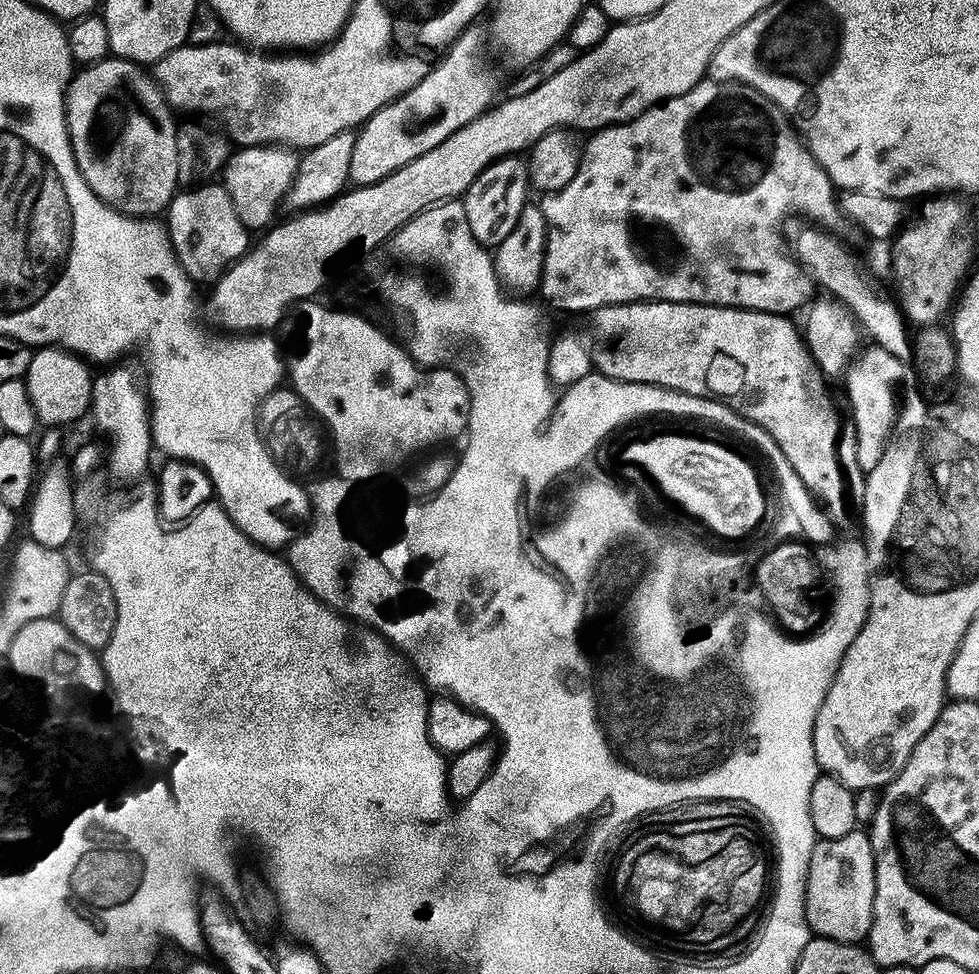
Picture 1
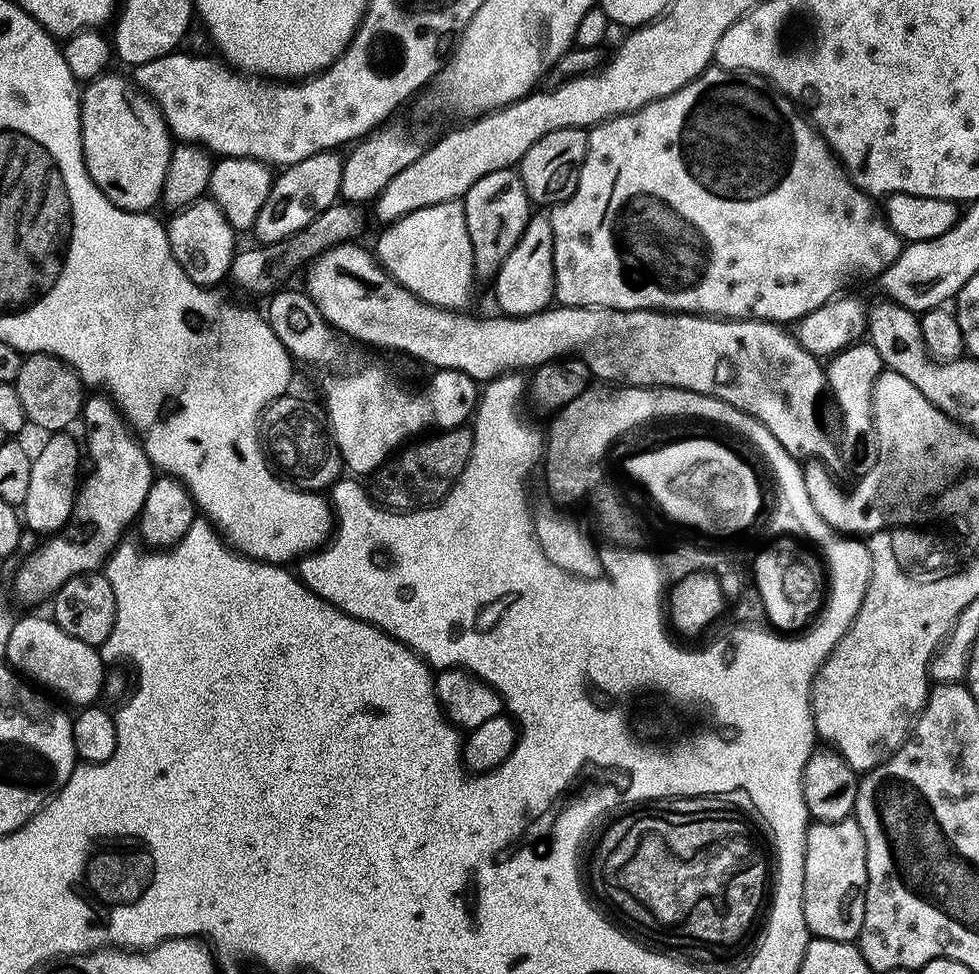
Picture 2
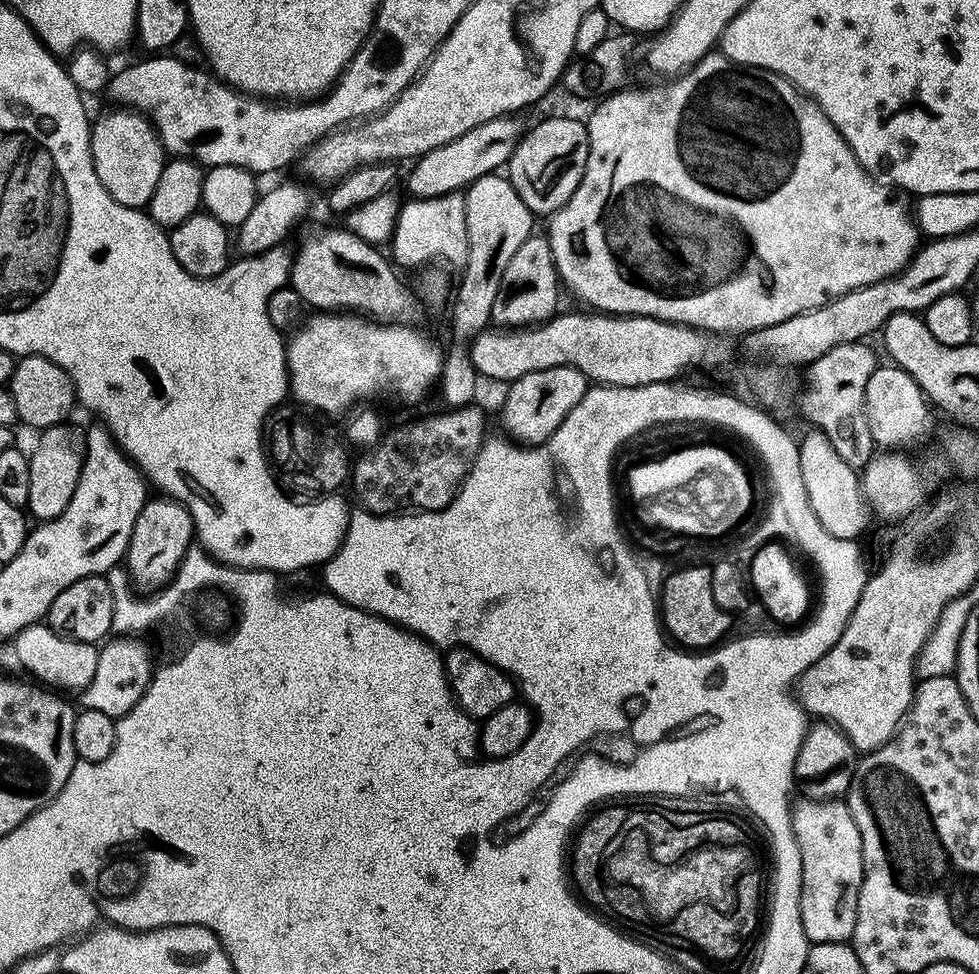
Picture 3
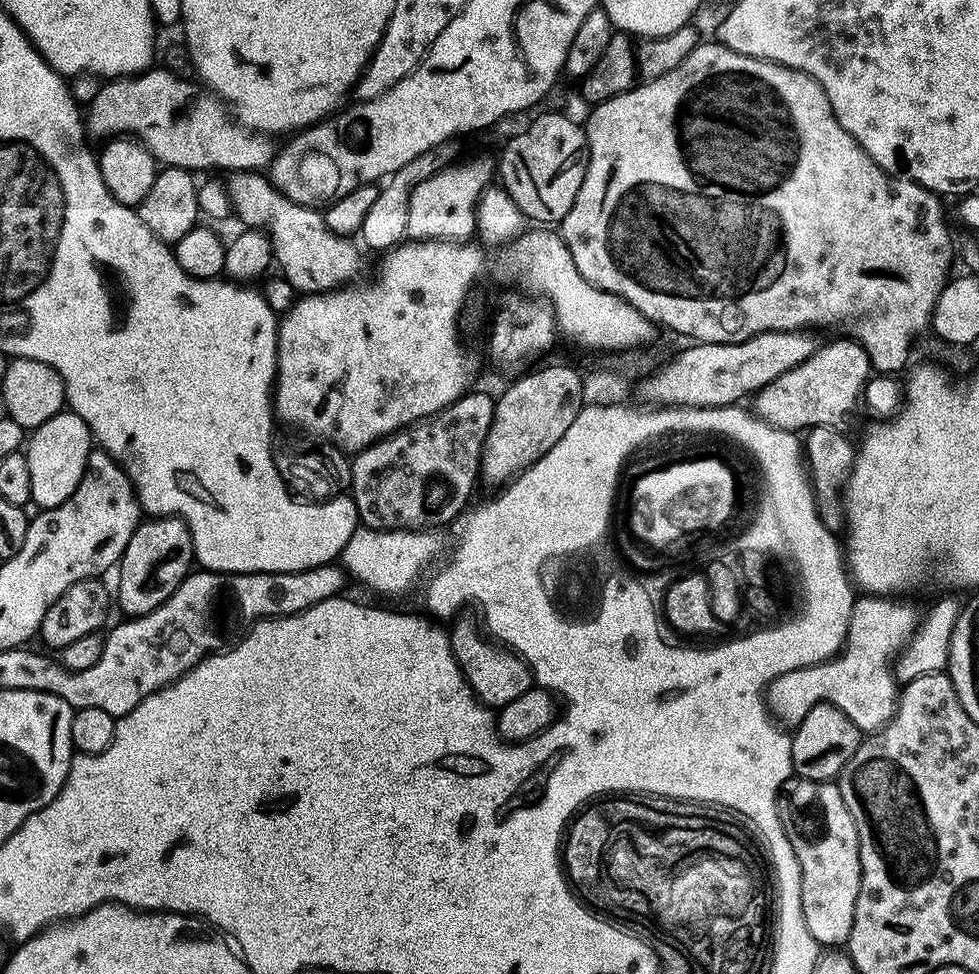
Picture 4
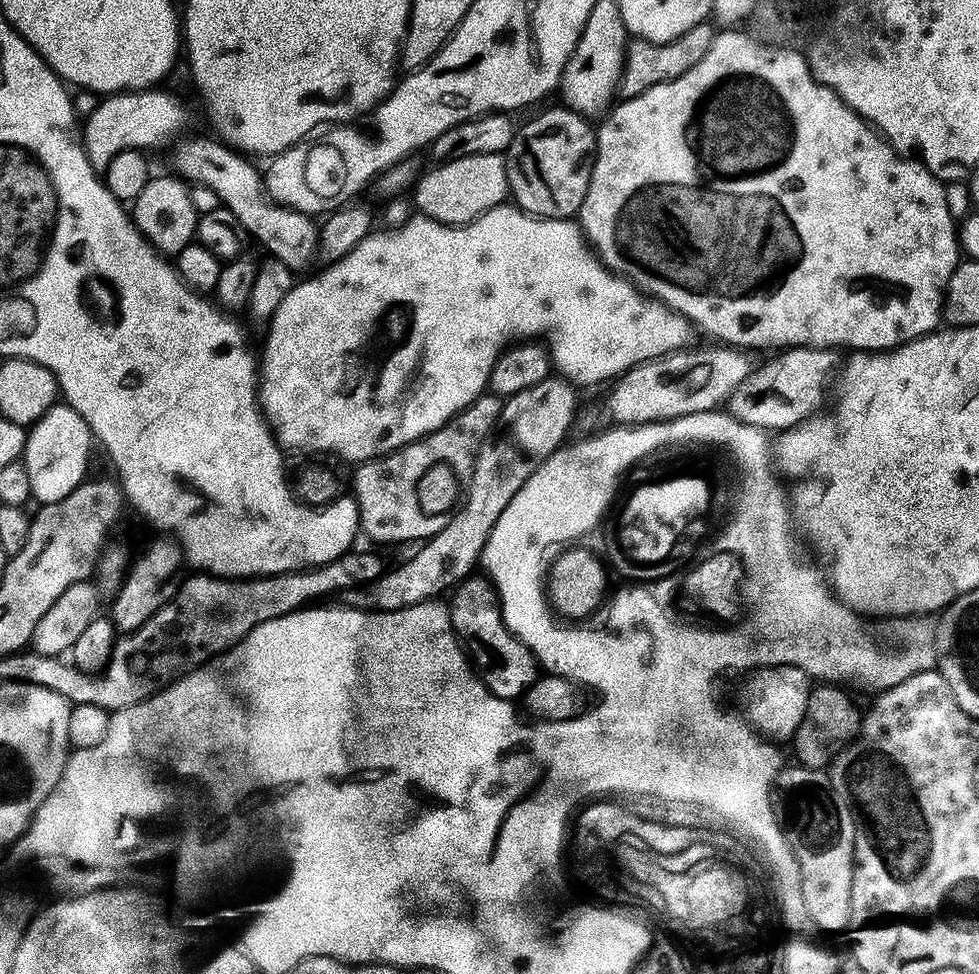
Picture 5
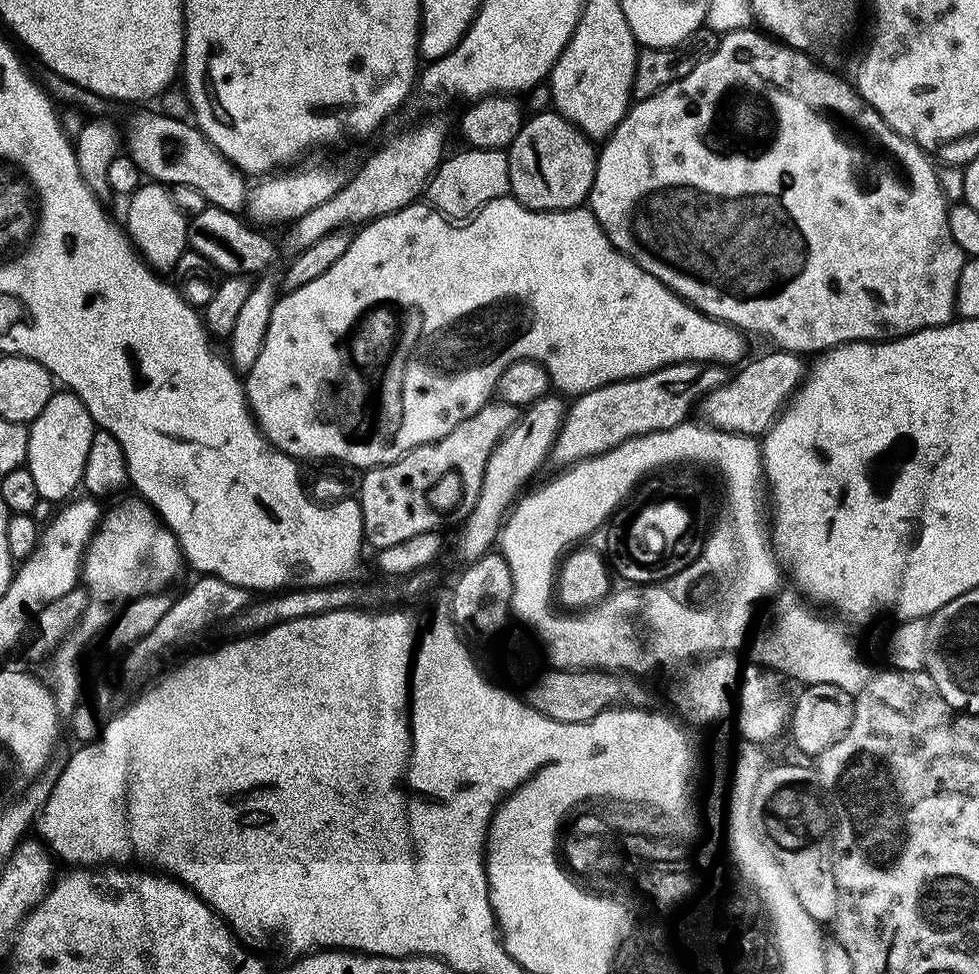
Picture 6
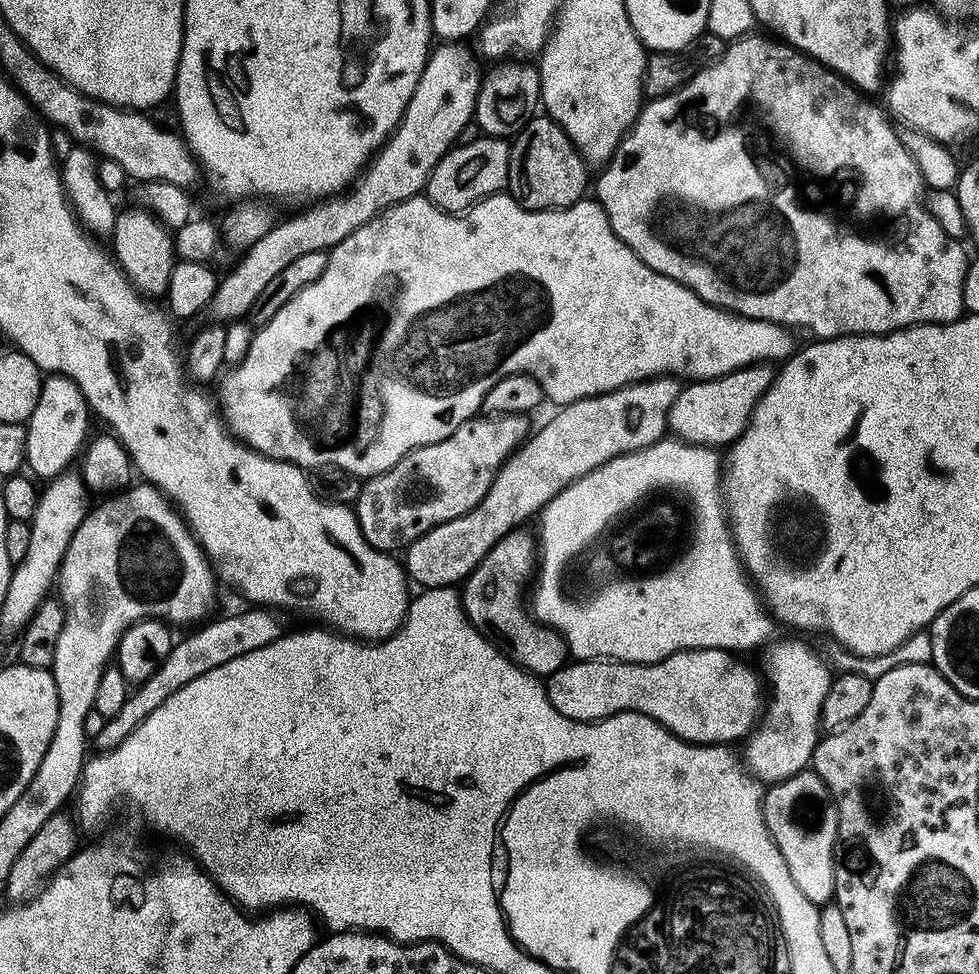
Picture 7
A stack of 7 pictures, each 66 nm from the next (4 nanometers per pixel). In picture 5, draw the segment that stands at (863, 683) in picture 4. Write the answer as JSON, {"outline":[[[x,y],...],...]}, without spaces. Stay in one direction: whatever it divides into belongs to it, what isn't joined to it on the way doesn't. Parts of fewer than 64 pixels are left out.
{"outline":[[[778,663],[771,668],[755,669],[745,680],[748,681],[744,684],[742,712],[748,723],[769,741],[791,741],[802,722],[802,714],[806,714],[806,702],[810,691],[808,673],[795,663]]]}

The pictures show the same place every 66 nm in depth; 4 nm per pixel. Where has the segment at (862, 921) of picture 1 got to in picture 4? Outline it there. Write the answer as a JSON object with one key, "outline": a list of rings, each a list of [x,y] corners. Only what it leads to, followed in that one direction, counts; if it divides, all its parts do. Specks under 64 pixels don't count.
{"outline":[[[791,776],[780,788],[780,796],[776,800],[776,805],[778,806],[779,821],[782,822],[784,833],[790,838],[791,848],[796,852],[796,858],[798,858],[800,869],[802,869],[802,911],[807,929],[810,930],[810,934],[813,935],[820,946],[847,945],[850,938],[850,930],[854,926],[854,906],[857,902],[858,890],[861,884],[861,856],[860,847],[858,846],[857,827],[854,826],[854,820],[850,817],[846,802],[842,799],[839,785],[833,781],[802,779],[797,776]]]}

